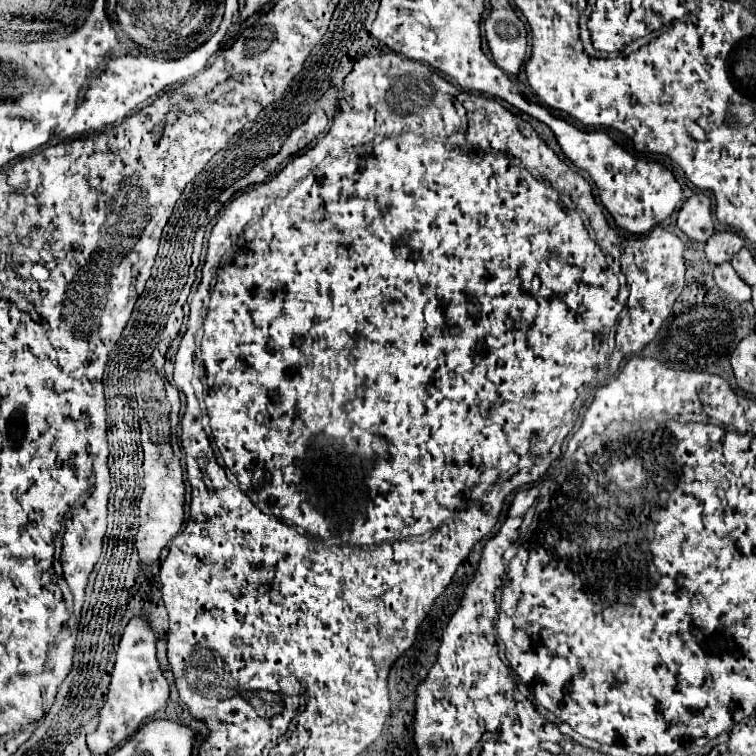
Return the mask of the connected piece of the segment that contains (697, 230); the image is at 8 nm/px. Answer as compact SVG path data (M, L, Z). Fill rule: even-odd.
M693 194L677 214L677 226L695 242L707 242L711 238L711 200L705 194Z

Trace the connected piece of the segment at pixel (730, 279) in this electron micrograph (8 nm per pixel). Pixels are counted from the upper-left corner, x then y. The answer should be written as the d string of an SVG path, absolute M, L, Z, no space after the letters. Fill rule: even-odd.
M729 262L719 264L713 272L713 278L715 278L715 284L723 292L727 292L735 302L749 302L751 300L751 288L735 274L735 270Z

